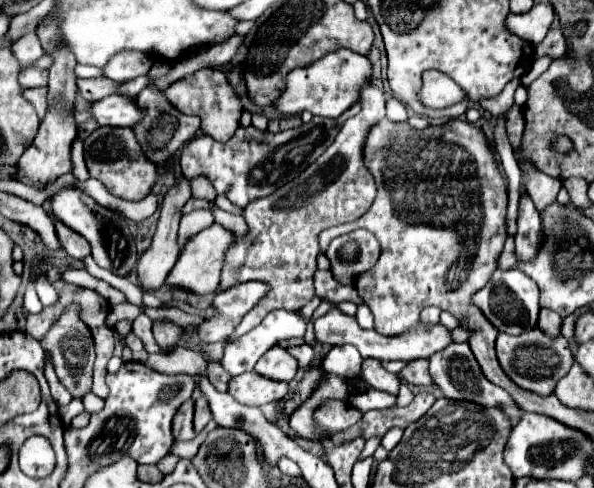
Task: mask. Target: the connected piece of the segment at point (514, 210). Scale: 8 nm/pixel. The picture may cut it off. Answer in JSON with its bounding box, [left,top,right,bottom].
[493,114,521,238]

